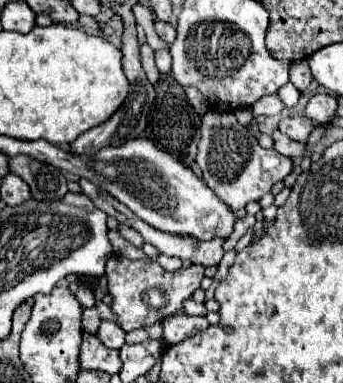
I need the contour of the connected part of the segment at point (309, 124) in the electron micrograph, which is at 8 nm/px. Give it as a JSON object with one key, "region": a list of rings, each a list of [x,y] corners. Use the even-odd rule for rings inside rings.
{"region":[[[284,117],[278,125],[278,129],[288,135],[290,139],[294,141],[300,141],[300,143],[306,143],[308,141],[308,135],[314,127],[318,125],[324,125],[324,123],[318,123],[314,119],[308,119],[308,117]]]}

